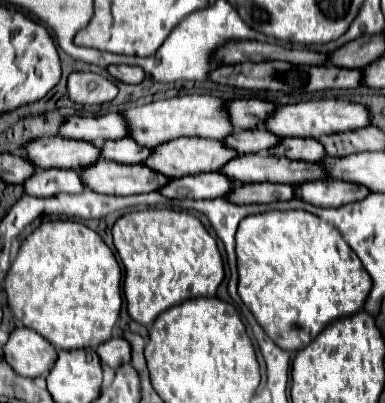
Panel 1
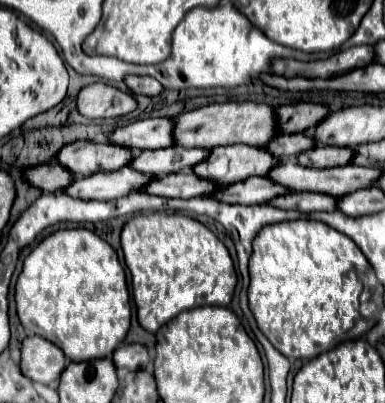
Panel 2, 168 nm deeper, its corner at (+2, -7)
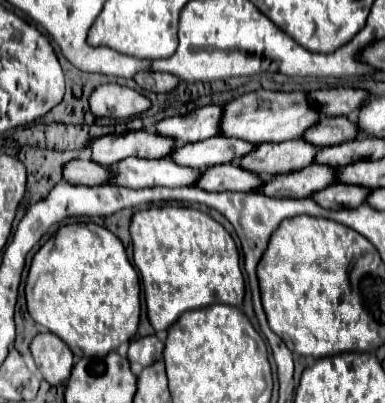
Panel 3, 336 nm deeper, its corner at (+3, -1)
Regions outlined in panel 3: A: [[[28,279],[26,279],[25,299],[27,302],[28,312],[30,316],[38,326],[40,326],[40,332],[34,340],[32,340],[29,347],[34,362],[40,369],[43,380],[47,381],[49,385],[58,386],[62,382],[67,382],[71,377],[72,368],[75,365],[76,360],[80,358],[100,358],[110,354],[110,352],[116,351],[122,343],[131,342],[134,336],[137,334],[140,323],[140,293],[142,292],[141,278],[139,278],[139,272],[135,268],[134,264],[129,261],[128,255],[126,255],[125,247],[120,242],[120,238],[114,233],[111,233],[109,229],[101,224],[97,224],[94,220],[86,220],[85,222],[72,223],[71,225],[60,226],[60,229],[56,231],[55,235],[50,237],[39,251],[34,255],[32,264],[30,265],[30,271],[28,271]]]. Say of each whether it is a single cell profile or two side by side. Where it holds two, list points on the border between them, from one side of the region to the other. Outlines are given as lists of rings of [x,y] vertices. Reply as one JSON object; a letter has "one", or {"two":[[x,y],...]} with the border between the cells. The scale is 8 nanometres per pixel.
{"A":{"two":[[42,330],[55,334],[68,347],[76,359]]}}

